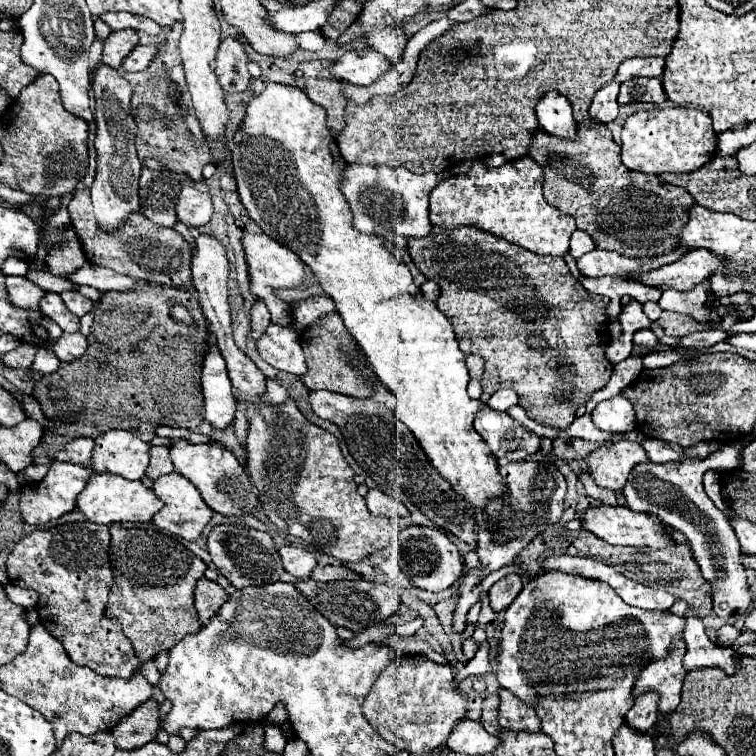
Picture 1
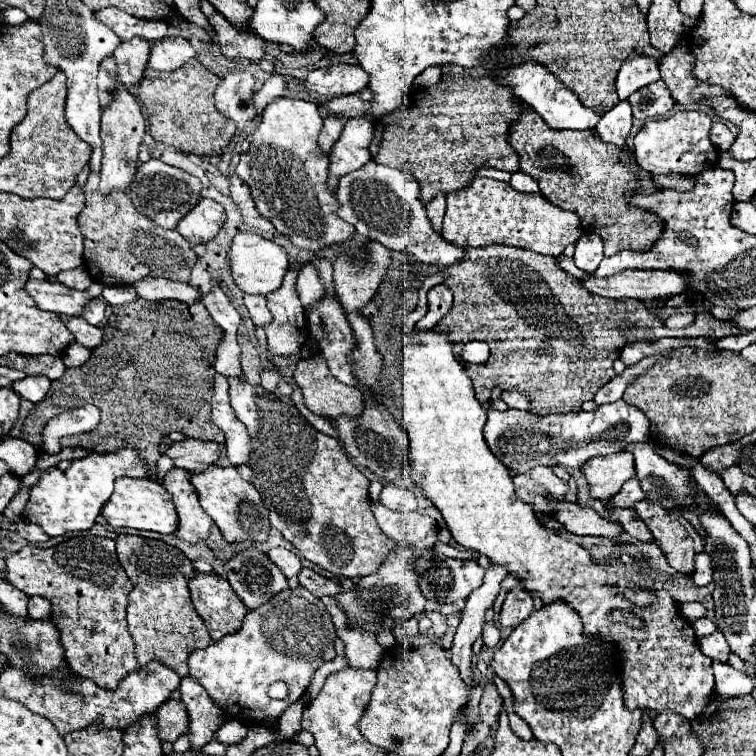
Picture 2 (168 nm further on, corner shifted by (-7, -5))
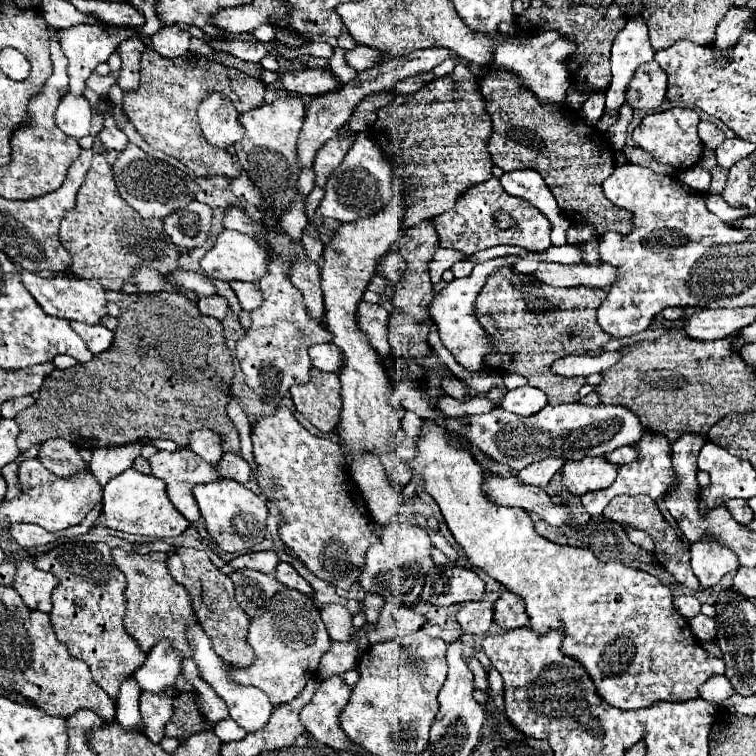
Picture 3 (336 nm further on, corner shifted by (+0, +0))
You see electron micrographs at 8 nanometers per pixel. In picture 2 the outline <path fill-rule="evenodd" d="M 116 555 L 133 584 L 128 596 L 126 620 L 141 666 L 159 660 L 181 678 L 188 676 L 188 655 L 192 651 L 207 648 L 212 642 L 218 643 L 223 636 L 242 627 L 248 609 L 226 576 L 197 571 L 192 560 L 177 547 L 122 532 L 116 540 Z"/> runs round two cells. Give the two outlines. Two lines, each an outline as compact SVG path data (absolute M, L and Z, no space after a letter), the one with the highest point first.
M123 532L116 540L116 555L133 584L128 596L126 620L139 664L145 666L150 661L159 660L181 678L188 676L188 655L212 644L209 631L193 608L190 596L188 583L196 570L192 560L165 542Z
M195 570L195 574L189 579L188 587L193 608L207 627L212 642L218 643L223 636L239 631L248 609L235 594L226 576L218 575L215 572L201 573Z

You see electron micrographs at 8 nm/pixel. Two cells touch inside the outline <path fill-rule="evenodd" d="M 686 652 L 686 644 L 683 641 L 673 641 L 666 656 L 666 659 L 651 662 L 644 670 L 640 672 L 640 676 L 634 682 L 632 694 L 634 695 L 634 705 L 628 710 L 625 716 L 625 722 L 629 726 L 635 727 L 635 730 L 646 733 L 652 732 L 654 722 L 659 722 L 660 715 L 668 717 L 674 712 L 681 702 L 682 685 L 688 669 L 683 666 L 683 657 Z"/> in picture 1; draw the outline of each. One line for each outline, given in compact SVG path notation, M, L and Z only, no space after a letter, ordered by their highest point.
M673 641L666 659L651 662L640 672L632 689L634 697L656 691L660 695L660 715L668 717L674 712L680 705L682 685L688 673L688 669L683 666L685 652L686 644L683 641Z
M649 691L633 700L634 705L628 710L625 722L629 726L635 727L635 730L652 732L653 729L650 728L654 726L654 722L659 722L658 703L660 703L660 695L656 691Z

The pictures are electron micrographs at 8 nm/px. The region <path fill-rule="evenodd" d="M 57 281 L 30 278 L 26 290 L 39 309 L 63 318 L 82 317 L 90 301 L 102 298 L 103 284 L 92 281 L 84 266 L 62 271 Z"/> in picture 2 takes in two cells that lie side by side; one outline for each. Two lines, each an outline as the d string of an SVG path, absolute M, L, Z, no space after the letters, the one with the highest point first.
M79 266L73 270L62 271L56 277L59 283L77 290L88 289L94 283L84 266Z
M30 278L26 290L39 309L59 314L63 318L82 317L83 310L90 301L102 298L104 285L94 282L88 289L77 290L59 281Z

